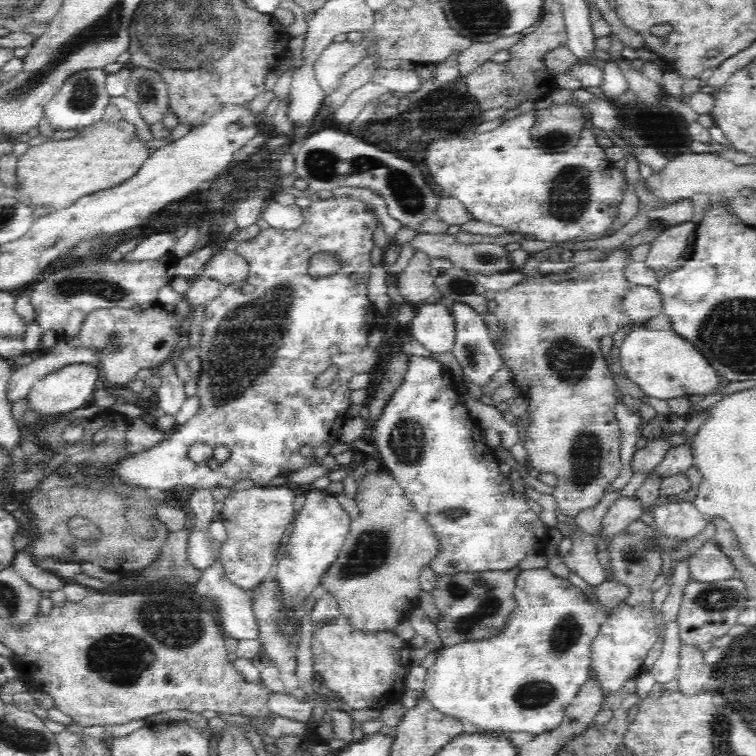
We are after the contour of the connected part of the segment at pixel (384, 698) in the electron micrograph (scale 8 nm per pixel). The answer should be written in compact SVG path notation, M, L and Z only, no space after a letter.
M342 613L320 621L314 625L313 629L314 632L310 638L313 672L322 678L324 686L332 692L341 707L349 710L364 710L364 708L375 707L376 710L382 711L392 703L399 703L401 695L405 691L405 674L411 667L410 651L412 647L409 641L402 640L392 629L358 630L350 625L349 619Z

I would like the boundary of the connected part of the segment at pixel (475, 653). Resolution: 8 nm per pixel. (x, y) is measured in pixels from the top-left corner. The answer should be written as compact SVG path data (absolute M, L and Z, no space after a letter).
M546 568L528 569L520 570L517 574L514 597L518 601L518 608L516 608L514 616L510 618L510 624L506 626L506 630L502 634L498 634L494 638L488 638L488 640L480 640L480 642L464 642L456 646L450 646L450 648L443 647L440 651L437 651L435 664L427 669L425 688L423 689L426 692L426 697L430 697L436 709L441 710L442 713L453 715L460 719L464 723L466 734L480 734L480 730L485 730L486 733L490 734L508 735L512 732L526 732L526 734L532 734L532 736L536 737L554 732L554 730L562 726L569 713L570 705L577 698L578 690L582 688L582 685L587 682L590 676L592 645L599 631L600 618L598 610L583 600L580 589L572 585L568 579L554 576Z

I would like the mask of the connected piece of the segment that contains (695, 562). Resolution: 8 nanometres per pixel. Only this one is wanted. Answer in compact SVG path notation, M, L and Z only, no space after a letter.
M708 542L689 558L689 581L710 584L724 582L735 576L730 561L718 550L714 542Z

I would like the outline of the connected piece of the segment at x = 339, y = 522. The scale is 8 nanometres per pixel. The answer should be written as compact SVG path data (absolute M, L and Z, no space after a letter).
M312 490L305 494L302 509L293 520L293 530L286 552L277 560L273 583L277 590L278 610L275 612L273 626L277 633L297 647L302 638L302 624L306 616L306 602L316 586L322 585L322 578L329 572L330 566L337 559L341 547L349 534L351 518L340 506L335 495L325 491Z

